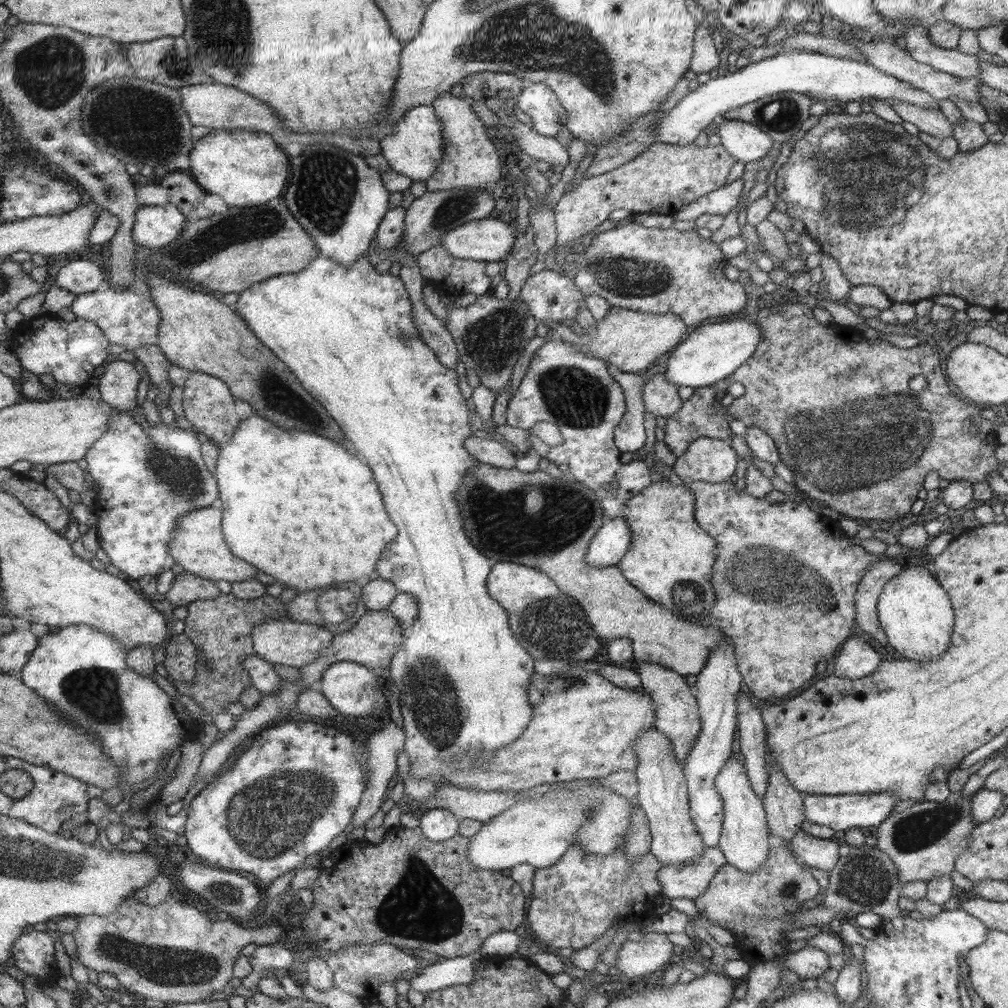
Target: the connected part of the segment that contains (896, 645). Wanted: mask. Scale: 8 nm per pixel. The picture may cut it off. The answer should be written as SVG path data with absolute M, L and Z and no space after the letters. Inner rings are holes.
M922 565L904 567L887 582L878 596L877 614L887 643L895 650L895 657L915 663L929 662L946 653L950 647L954 610L942 585L933 580Z

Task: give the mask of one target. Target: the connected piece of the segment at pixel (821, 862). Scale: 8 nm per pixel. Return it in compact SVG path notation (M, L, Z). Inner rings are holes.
M802 830L788 842L788 848L802 860L802 864L823 872L828 873L838 864L835 842L829 839L819 840Z

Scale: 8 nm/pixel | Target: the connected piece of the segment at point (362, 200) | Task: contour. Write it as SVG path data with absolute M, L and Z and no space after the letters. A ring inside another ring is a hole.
M309 144L301 156L291 160L291 186L287 186L287 194L283 194L283 198L287 202L287 208L291 210L291 216L299 218L303 230L311 234L317 254L334 259L343 267L353 265L367 250L371 238L375 236L377 224L387 213L387 190L377 170L369 168L359 155L353 156L329 144Z

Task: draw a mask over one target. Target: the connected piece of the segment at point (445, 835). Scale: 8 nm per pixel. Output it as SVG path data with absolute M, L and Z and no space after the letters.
M433 808L418 816L418 827L431 842L444 842L458 832L460 821L449 810Z

